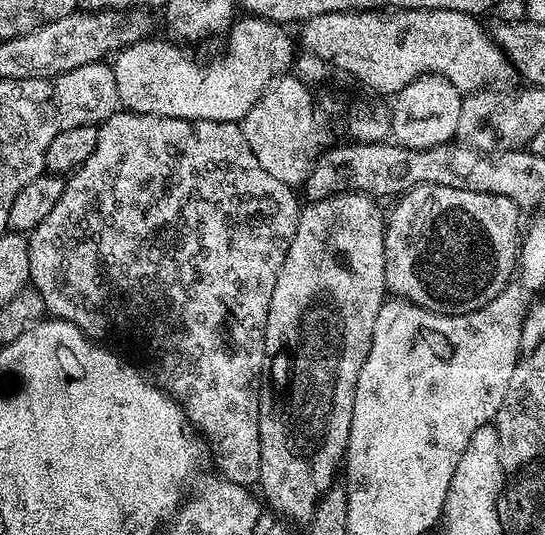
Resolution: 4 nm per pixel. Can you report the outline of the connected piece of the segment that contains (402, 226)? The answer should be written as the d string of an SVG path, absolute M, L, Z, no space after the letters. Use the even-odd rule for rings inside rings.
M417 184L408 192L402 193L394 204L395 209L389 212L385 220L385 282L387 291L392 297L402 298L407 303L416 304L417 307L430 312L456 316L466 312L476 312L489 302L493 302L493 298L497 298L497 294L501 294L503 287L513 278L513 271L517 266L517 239L521 234L521 224L519 228L521 209L509 197L477 190L457 190L453 186L441 186L440 184Z

